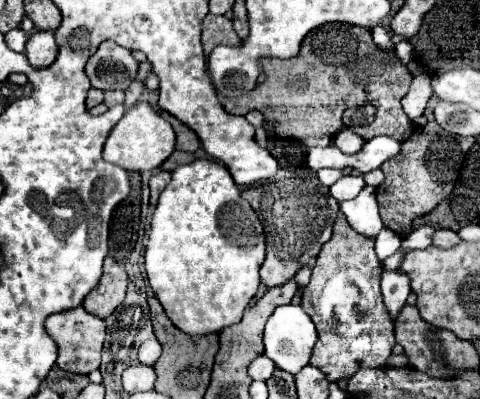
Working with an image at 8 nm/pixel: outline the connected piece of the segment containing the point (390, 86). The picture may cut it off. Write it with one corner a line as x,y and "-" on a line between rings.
324,24
304,38
296,58
264,58
262,70
266,80
258,88
240,98
226,100
222,106
226,112
238,116
244,116
248,110
262,112
262,128
268,130
270,126
280,138
294,138
306,146
326,146
338,134
344,110
364,102
376,106
376,118
366,126
366,140
386,134
404,142
414,130
400,106
412,74
404,64
390,64
386,52
372,42
372,34
366,28
356,28
352,24

